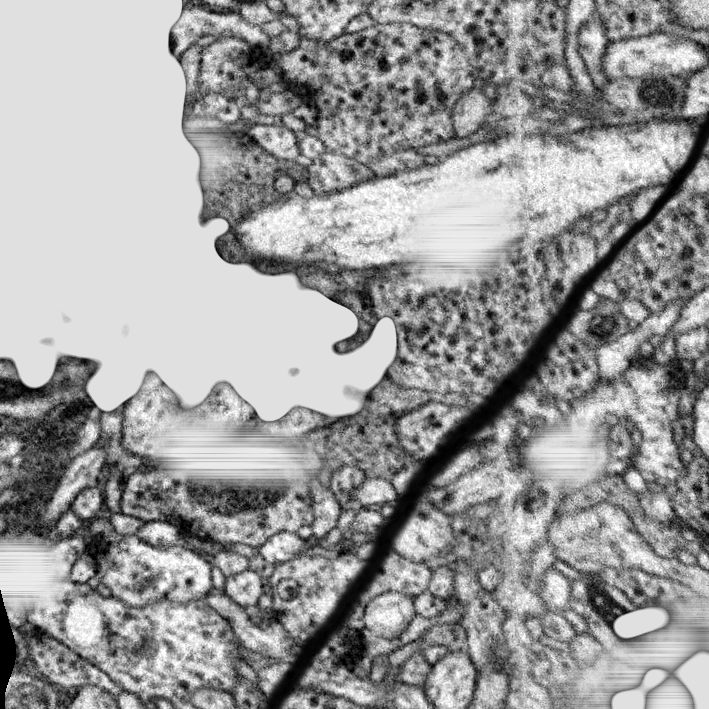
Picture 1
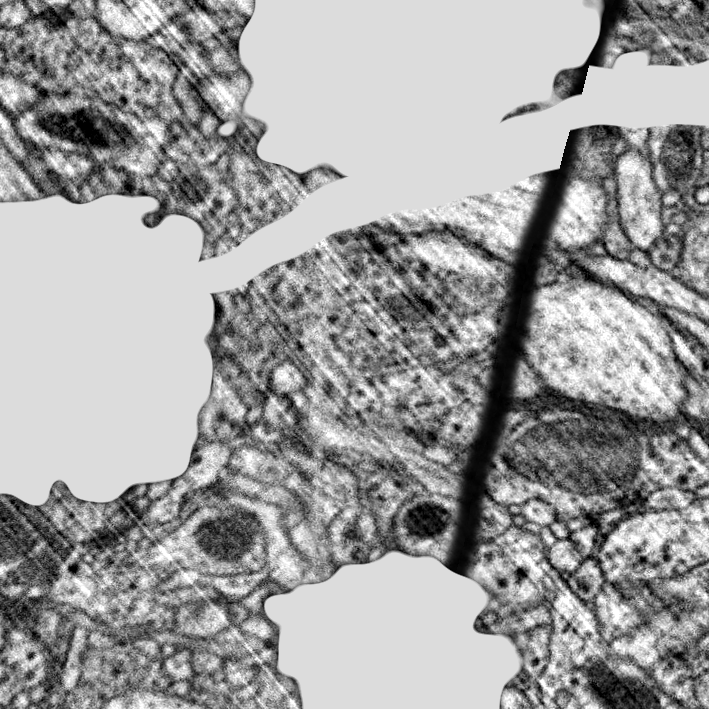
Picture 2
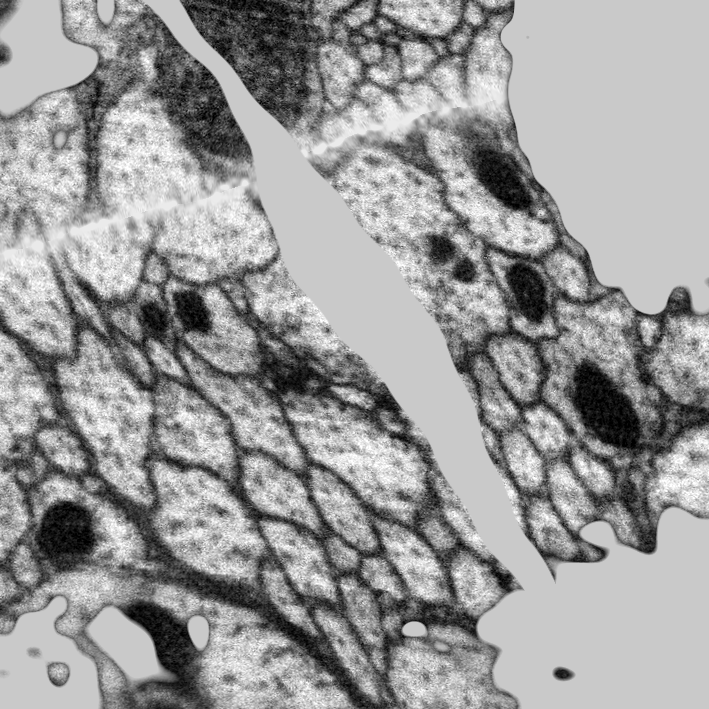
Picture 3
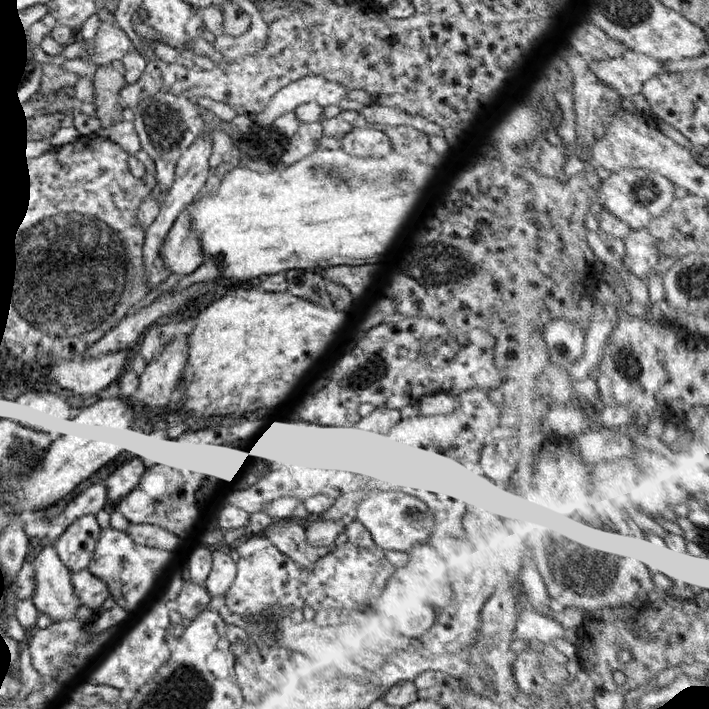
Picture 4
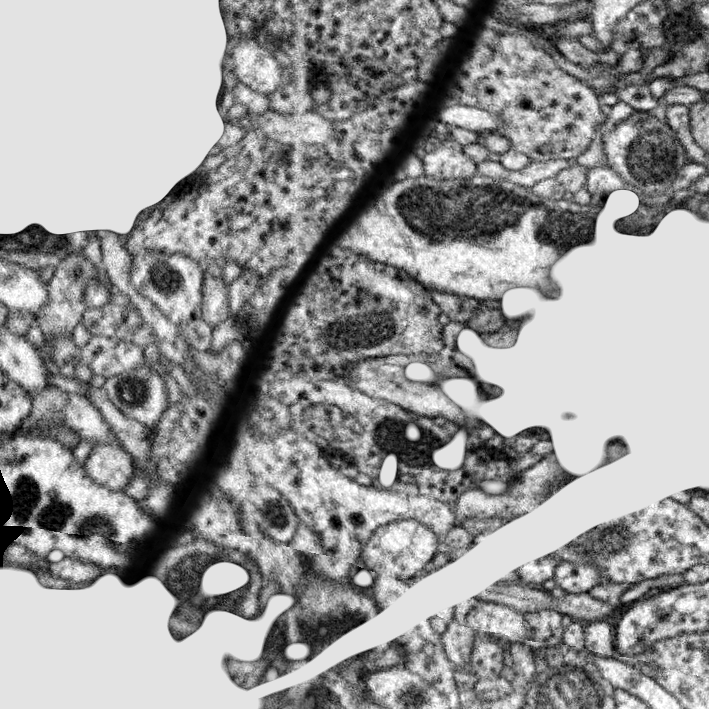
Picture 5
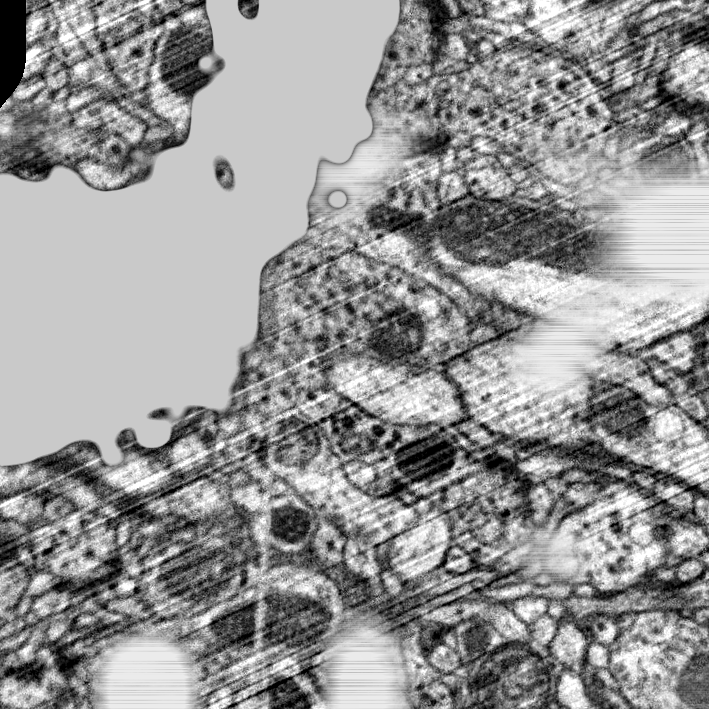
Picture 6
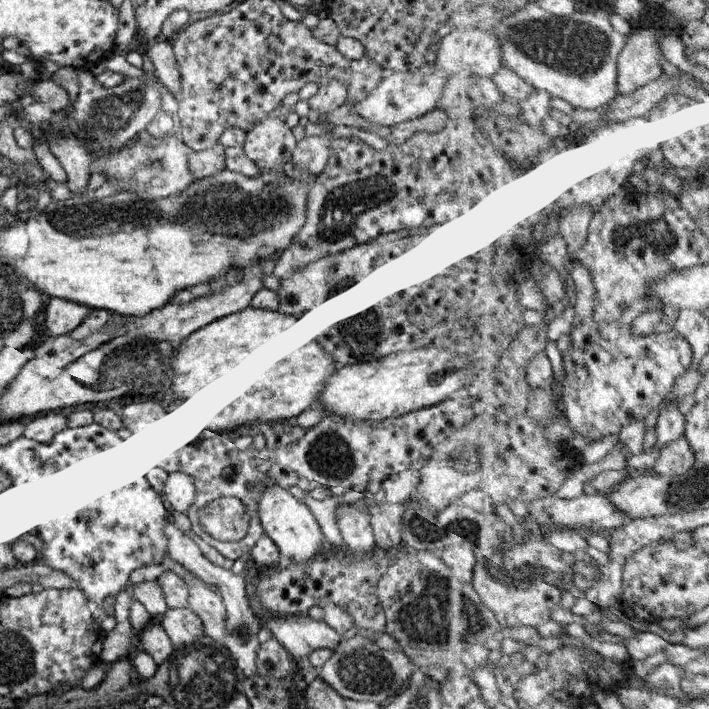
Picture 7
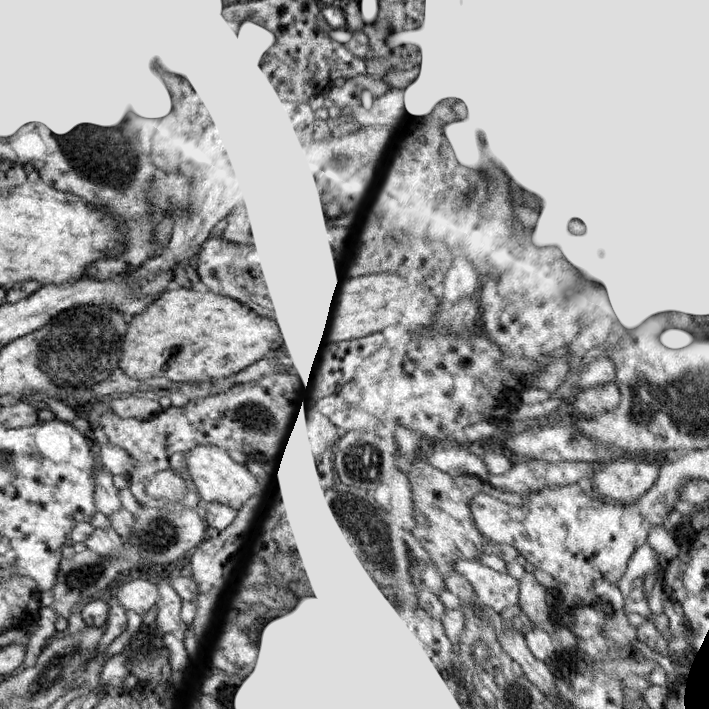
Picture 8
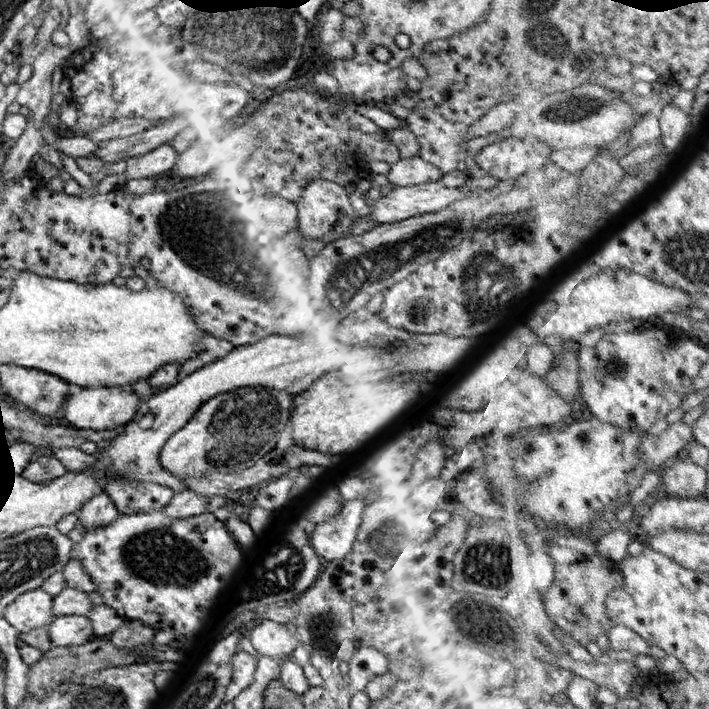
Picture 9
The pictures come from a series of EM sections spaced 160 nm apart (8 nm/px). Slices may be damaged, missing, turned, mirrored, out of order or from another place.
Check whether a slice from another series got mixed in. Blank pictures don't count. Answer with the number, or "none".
3

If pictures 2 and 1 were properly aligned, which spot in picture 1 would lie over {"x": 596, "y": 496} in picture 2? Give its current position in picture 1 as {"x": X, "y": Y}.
{"x": 218, "y": 528}

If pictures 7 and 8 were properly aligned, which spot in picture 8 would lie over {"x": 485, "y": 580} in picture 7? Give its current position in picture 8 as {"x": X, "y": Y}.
{"x": 427, "y": 527}

